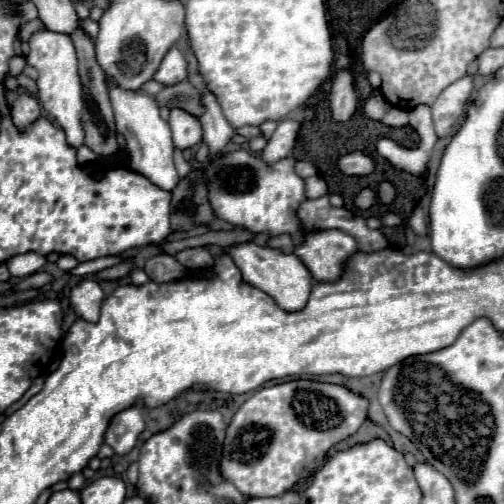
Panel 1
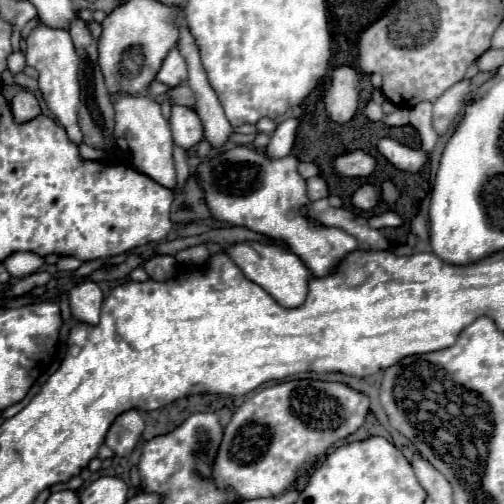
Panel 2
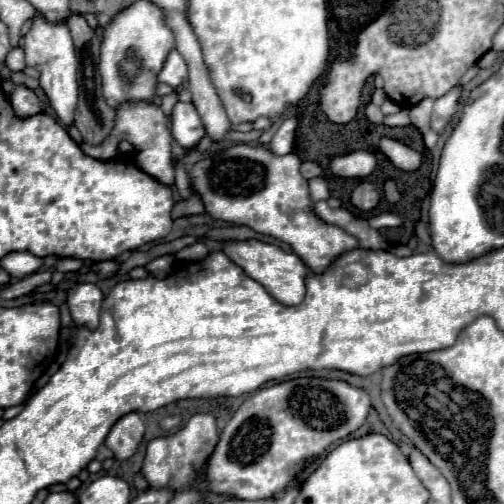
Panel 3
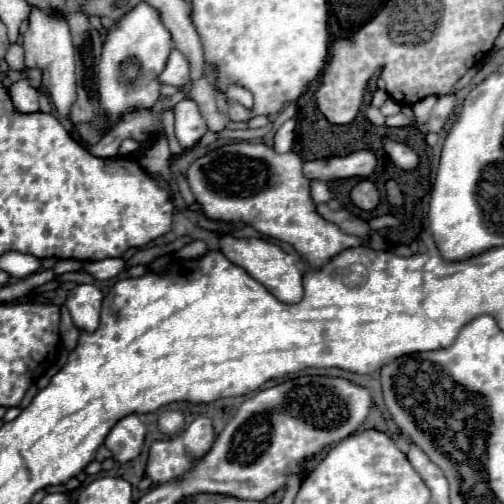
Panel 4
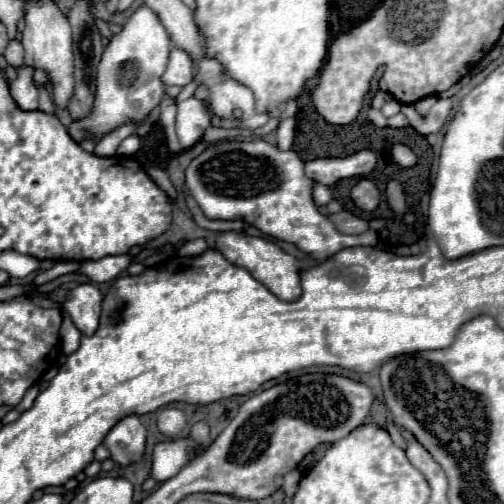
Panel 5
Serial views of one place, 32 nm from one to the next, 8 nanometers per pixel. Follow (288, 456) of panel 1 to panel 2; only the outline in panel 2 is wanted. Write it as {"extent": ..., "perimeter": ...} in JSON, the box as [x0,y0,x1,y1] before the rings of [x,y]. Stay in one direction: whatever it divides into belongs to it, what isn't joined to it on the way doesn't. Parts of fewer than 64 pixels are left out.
{"extent":[214,380,368,500],"perimeter":[[[290,380],[258,390],[234,412],[224,430],[214,464],[216,486],[232,486],[244,500],[280,496],[324,458],[334,442],[364,424],[368,406],[368,396],[338,382]]]}

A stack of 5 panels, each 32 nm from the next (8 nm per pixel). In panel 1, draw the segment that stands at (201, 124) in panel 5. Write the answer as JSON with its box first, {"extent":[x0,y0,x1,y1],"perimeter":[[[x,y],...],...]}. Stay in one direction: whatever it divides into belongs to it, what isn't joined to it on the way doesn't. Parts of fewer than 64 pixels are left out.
{"extent":[168,108,202,150],"perimeter":[[[174,108],[170,112],[168,124],[172,128],[172,140],[174,140],[176,148],[184,150],[184,148],[192,148],[198,142],[202,142],[202,126],[188,112],[184,112],[180,108]]]}

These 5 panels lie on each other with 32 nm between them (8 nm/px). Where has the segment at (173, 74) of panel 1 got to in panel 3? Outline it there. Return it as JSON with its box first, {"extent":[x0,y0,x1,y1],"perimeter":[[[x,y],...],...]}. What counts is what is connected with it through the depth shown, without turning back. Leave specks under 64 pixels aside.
{"extent":[158,50,188,88],"perimeter":[[[172,50],[168,54],[168,60],[164,62],[164,68],[160,70],[158,82],[164,82],[172,88],[180,88],[188,82],[188,66],[178,50]]]}

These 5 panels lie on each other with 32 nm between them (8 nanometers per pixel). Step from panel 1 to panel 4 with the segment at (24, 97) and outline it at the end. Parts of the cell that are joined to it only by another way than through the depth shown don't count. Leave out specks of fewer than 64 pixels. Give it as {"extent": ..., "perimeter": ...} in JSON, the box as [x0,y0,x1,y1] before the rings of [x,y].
{"extent":[10,78,38,114],"perimeter":[[[26,78],[20,80],[20,82],[16,82],[16,84],[12,84],[10,98],[12,98],[14,108],[16,108],[20,114],[38,112],[38,92],[28,84]]]}

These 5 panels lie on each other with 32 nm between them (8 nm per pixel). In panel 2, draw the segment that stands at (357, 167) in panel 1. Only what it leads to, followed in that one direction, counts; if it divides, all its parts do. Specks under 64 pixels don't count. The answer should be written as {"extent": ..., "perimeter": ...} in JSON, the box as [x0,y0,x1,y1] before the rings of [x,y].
{"extent":[334,150,374,176],"perimeter":[[[362,150],[336,158],[334,168],[342,176],[370,176],[374,172],[374,158]]]}

